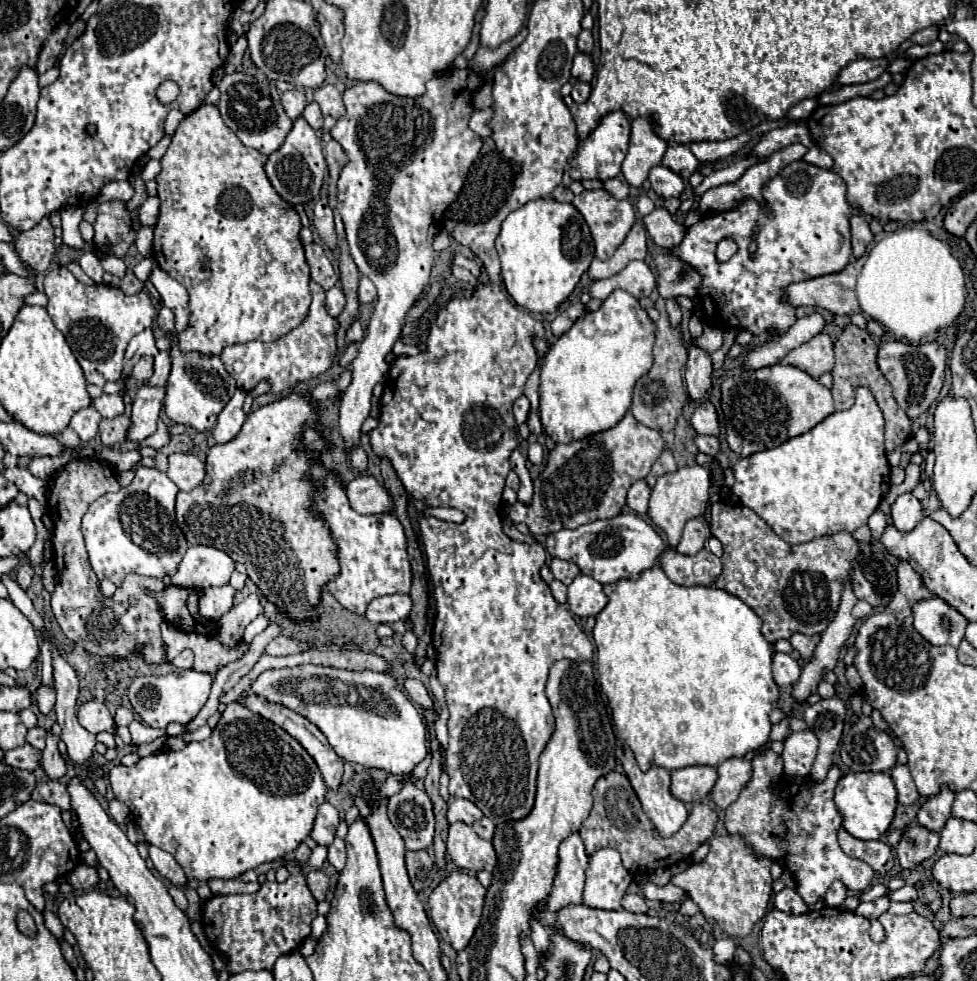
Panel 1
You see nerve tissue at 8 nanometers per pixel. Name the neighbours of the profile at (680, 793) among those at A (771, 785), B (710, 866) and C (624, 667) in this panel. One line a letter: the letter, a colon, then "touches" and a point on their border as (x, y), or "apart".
A: apart
B: apart
C: touches (693, 765)

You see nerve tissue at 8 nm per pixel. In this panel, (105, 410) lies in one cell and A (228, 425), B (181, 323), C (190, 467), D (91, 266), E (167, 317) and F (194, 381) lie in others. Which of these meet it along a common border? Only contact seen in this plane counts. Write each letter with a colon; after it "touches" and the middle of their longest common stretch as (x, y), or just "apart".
A: apart
B: apart
C: apart
D: apart
E: apart
F: apart

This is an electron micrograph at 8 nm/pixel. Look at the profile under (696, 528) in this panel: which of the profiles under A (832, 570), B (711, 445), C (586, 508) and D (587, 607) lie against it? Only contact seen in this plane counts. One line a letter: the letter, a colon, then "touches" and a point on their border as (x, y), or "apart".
A: touches (709, 527)
B: apart
C: apart
D: apart

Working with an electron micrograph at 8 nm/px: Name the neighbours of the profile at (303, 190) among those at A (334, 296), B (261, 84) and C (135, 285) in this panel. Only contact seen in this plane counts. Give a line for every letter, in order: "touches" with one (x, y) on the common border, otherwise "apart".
A: apart
B: touches (283, 141)
C: apart

